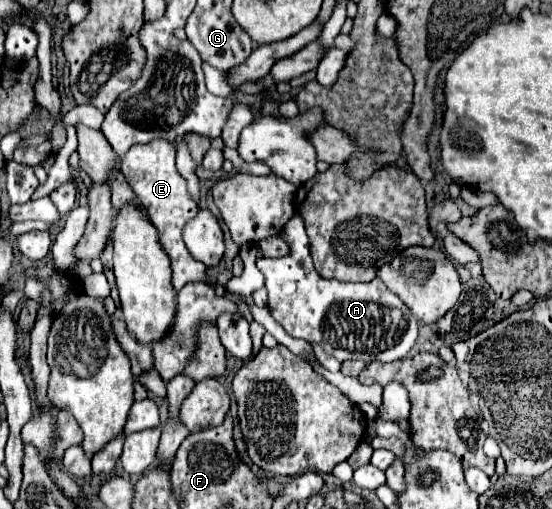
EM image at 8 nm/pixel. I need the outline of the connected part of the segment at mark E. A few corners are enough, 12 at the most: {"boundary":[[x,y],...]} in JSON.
{"boundary":[[173,143],[133,145],[123,175],[161,233],[173,287],[205,281],[183,243],[197,215]]}

